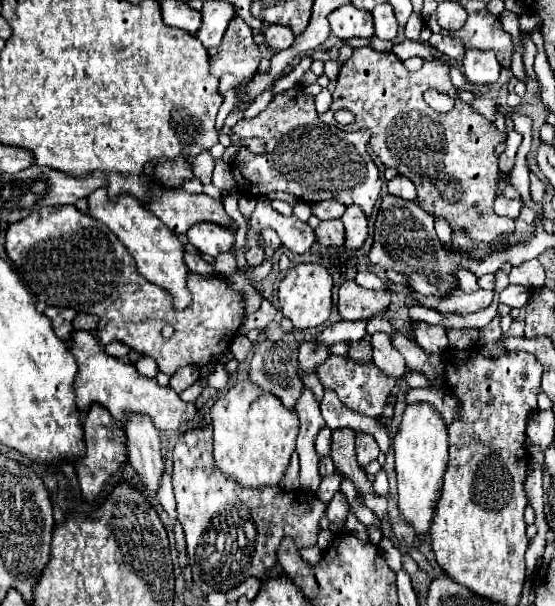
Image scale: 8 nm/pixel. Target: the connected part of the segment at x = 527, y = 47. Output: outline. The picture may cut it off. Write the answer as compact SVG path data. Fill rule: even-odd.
M524 34L524 53L523 53L523 62L525 66L526 72L528 72L528 76L536 82L538 78L536 78L536 72L533 69L534 58L536 55L536 46L532 42L529 34Z

